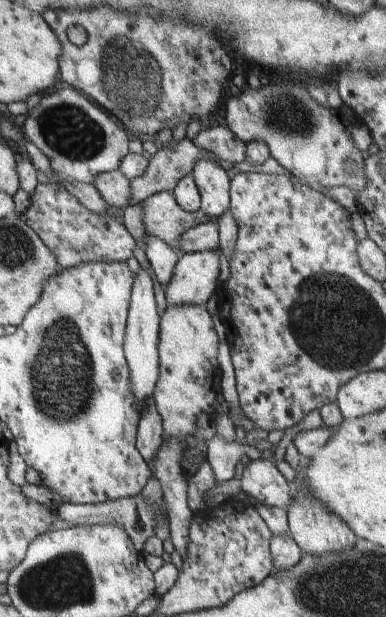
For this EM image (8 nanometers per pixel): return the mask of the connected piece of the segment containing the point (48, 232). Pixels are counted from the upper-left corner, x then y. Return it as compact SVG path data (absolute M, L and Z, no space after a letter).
M49 181L46 185L39 184L30 198L30 206L23 218L52 249L52 253L56 253L61 268L96 261L128 261L135 257L137 241L128 233L126 225L118 223L114 216L88 209L60 183Z

